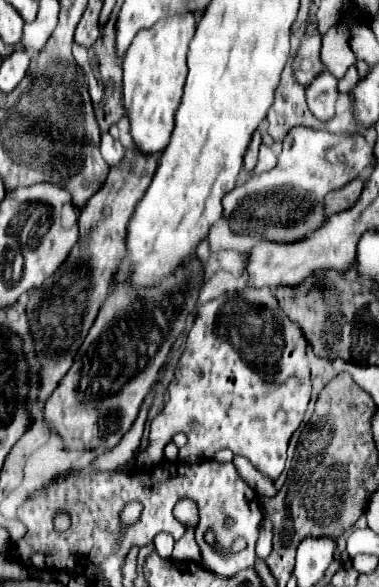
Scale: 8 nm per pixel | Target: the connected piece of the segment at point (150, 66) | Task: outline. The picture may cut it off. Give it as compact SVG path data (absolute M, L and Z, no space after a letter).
M165 18L149 30L141 30L123 58L123 104L131 118L131 136L145 154L163 150L173 132L173 116L181 104L187 78L187 48L195 34L195 18Z

